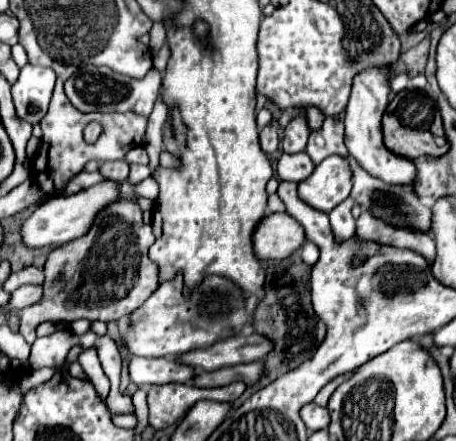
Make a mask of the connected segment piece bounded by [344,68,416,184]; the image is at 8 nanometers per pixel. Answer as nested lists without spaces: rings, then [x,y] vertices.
[[[376,68],[366,70],[354,78],[350,102],[346,106],[344,114],[344,126],[346,126],[346,148],[348,152],[366,168],[372,176],[378,176],[384,182],[390,184],[412,184],[414,180],[414,162],[400,158],[396,154],[390,154],[390,150],[382,142],[382,114],[388,106],[388,94],[390,94],[390,68]]]

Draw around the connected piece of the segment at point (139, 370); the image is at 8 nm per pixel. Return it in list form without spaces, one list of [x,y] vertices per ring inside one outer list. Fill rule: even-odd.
[[[132,358],[128,372],[130,382],[136,386],[160,386],[172,382],[188,384],[194,376],[192,368],[178,364],[174,358]]]

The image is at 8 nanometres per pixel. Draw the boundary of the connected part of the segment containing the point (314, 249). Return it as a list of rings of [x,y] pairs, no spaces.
[[[306,242],[306,244],[302,246],[300,254],[302,254],[302,260],[304,260],[308,266],[314,266],[314,264],[318,262],[318,258],[320,258],[320,250],[318,250],[318,246],[316,246],[314,242]]]

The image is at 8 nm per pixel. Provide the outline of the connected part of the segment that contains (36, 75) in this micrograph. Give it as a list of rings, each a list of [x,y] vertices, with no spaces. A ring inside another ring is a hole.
[[[26,64],[20,70],[18,80],[12,84],[12,98],[16,112],[22,120],[36,124],[44,118],[54,90],[54,82],[56,76],[52,68]]]

